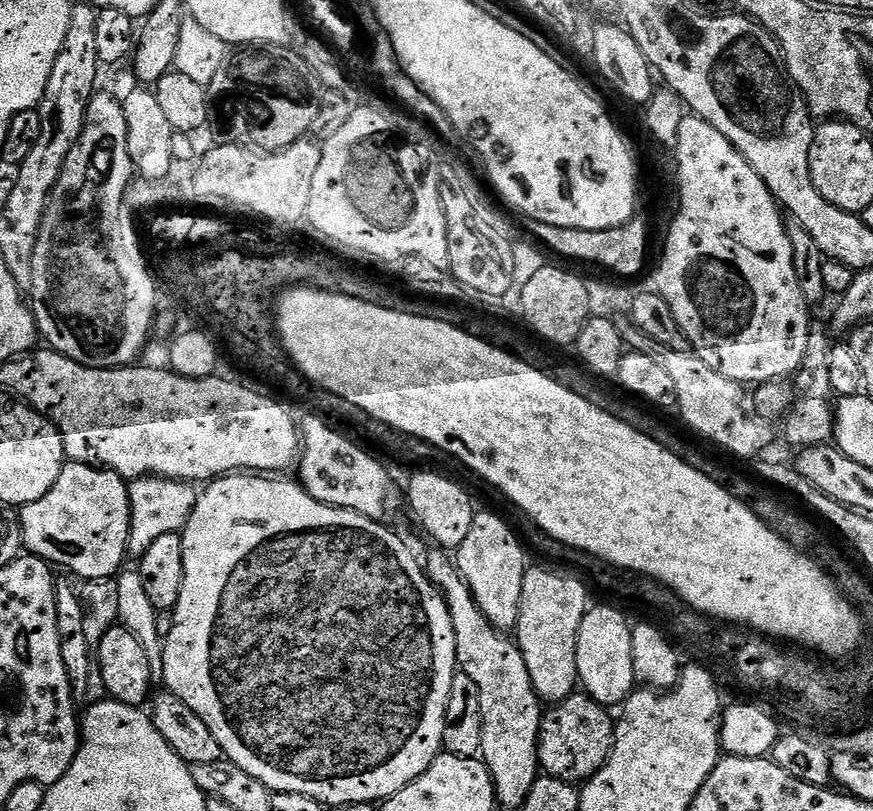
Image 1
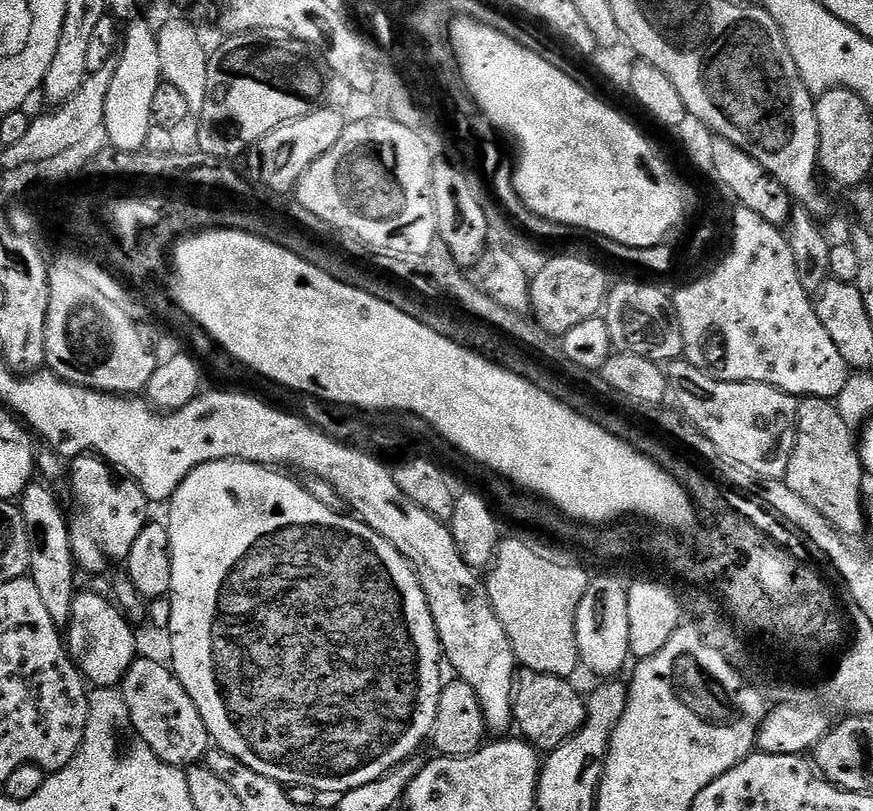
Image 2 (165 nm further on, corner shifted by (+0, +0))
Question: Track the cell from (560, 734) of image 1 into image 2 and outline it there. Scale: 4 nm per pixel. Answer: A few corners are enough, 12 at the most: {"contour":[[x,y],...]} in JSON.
{"contour":[[521,671],[512,697],[519,735],[547,754],[588,713],[571,679]]}

